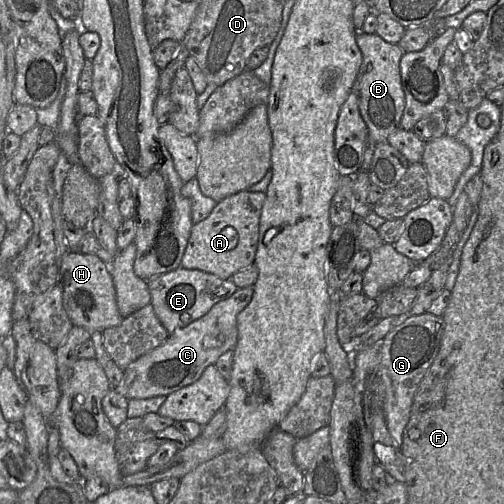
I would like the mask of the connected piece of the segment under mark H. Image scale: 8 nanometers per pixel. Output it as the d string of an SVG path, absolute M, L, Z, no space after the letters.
M70 250L59 261L59 282L63 288L63 306L73 325L88 332L102 332L106 328L118 326L124 317L116 299L116 290L109 265L98 256Z

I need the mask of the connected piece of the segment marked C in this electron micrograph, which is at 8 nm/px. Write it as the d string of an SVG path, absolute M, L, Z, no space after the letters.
M253 286L238 288L230 298L216 303L201 318L175 329L162 345L125 368L122 380L113 389L127 399L145 399L167 396L197 381L207 366L214 365L223 353L235 349L237 315L250 303L253 293Z

